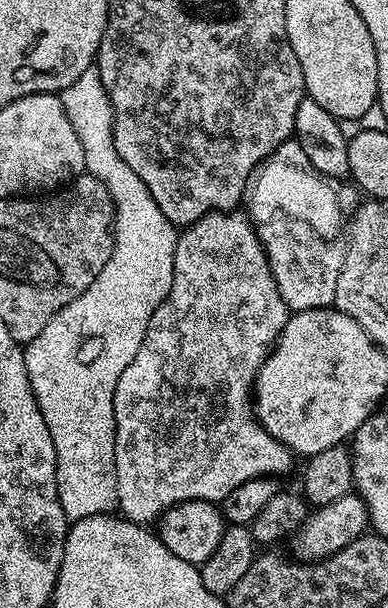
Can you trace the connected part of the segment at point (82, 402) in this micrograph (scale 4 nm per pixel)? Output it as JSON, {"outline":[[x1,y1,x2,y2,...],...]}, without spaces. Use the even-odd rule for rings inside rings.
{"outline":[[93,67,82,71,82,75,78,75,78,79,74,79,74,83,70,83,70,87,60,90,58,96,62,107,66,107,66,119,70,119,70,127,74,127,74,132,78,134,78,140,82,143,85,170,98,179,102,179,102,183,106,183,106,191,110,191,110,199,116,208,116,224,112,234,112,254,106,267,102,267,102,271,98,271,98,279,94,279,94,283,90,283,90,287,86,287,86,291,82,291,82,295,78,295,78,299,74,299,74,303,62,307,62,311,58,311,58,315,54,315,54,319,50,319,50,323,46,323,46,327,42,327,38,339,31,341,24,349,24,362,30,379,32,394,42,411,42,419,46,419,46,427,50,427,50,439,54,439,58,499,62,503,62,511,68,516,69,522,74,522,78,519,86,519,90,515,112,513,117,508,118,483,116,482,116,464,114,463,114,435,116,434,114,391,118,387,118,379,122,379,122,371,126,371,126,367,130,367,130,363,134,363,134,355,138,355,138,347,142,347,142,339,146,335,154,311,168,297,174,279,174,251,176,250,178,229,177,226,170,223,170,219,166,219,166,215,162,213,162,207,158,207,158,203,154,203,154,195,150,195,146,183,142,183,142,179,138,179,138,175,134,175,130,163,126,163,126,159,122,159,122,155,118,155,112,142,112,104,106,95,106,87,102,87,102,79,97,69]]}

